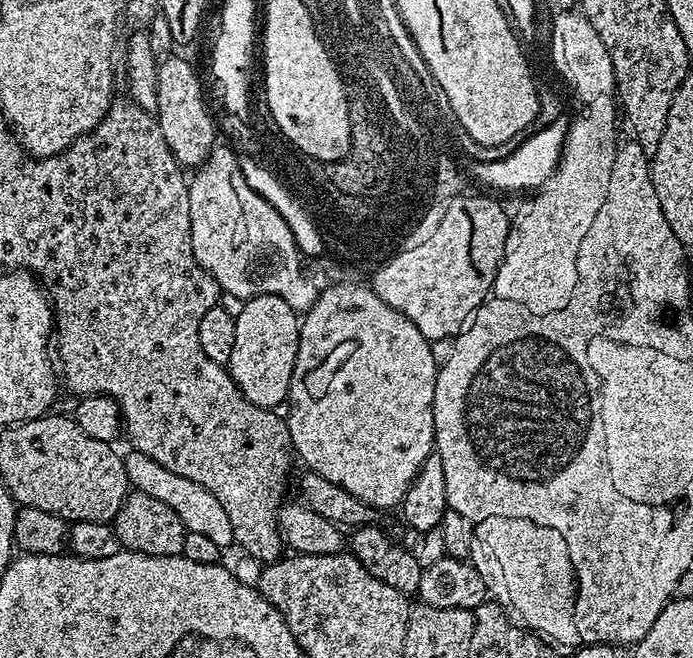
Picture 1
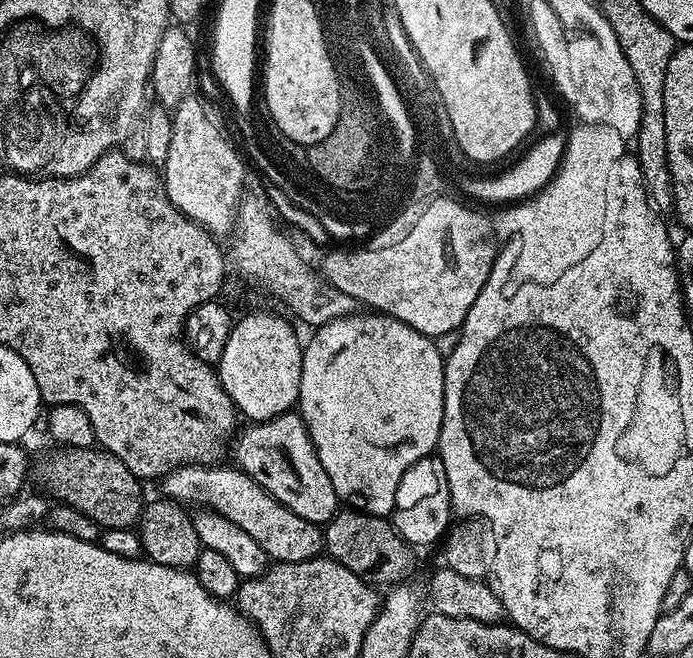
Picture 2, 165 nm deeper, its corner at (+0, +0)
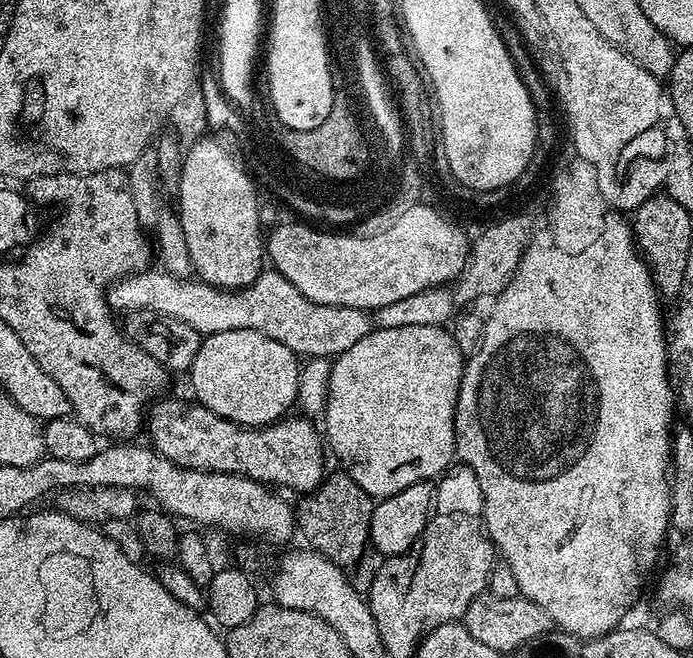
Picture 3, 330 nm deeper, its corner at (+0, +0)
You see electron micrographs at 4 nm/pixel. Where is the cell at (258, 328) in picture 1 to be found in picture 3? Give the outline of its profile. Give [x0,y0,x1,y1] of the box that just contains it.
[190,330,301,428]

